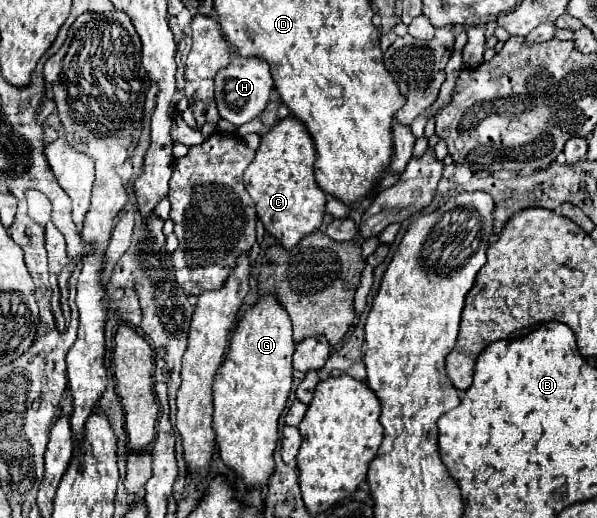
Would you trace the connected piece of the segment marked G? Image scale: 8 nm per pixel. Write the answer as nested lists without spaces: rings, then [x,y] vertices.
[[[259,300],[239,320],[229,352],[213,376],[213,428],[219,456],[247,488],[265,486],[275,470],[273,452],[279,442],[277,420],[291,392],[293,352],[295,342],[285,308],[277,300]]]

